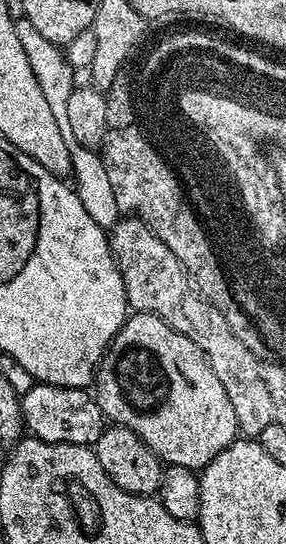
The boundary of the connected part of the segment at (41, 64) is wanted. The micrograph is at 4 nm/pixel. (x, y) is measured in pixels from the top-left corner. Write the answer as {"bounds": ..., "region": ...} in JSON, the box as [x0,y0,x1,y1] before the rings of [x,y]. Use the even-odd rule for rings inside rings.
{"bounds":[16,19,122,230],"region":[[[27,19],[16,21],[18,39],[22,39],[22,47],[26,51],[26,59],[30,59],[30,67],[38,79],[38,87],[42,87],[42,95],[46,95],[46,103],[50,103],[50,112],[58,122],[58,131],[62,131],[62,139],[69,141],[68,150],[71,153],[71,180],[78,199],[82,199],[82,207],[86,207],[86,215],[98,223],[98,227],[111,230],[122,214],[118,207],[118,199],[114,199],[114,190],[110,188],[110,178],[106,176],[106,167],[102,163],[99,152],[82,147],[74,141],[74,131],[70,131],[70,119],[66,115],[66,107],[70,103],[70,95],[74,88],[73,68],[68,64],[68,58],[62,52],[61,46],[54,44],[46,35],[41,35],[38,27]]]}

